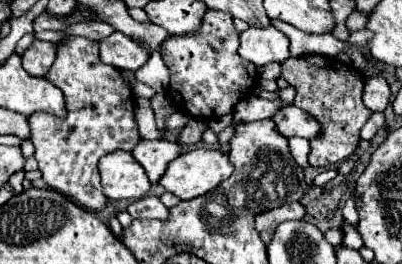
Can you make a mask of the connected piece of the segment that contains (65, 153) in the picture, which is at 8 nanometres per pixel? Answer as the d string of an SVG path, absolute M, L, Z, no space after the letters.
M72 37L66 45L58 47L58 55L56 61L52 63L46 79L50 79L52 85L56 85L58 89L62 89L64 97L66 97L66 107L68 107L68 115L66 119L60 119L56 115L46 115L46 113L34 113L28 123L30 123L30 141L36 147L36 161L40 163L40 171L42 171L42 179L46 181L46 185L62 195L66 195L70 201L74 201L76 205L80 205L82 209L88 211L102 211L106 209L106 195L102 193L100 187L100 173L98 173L98 161L100 157L124 149L130 151L138 141L138 125L134 121L134 103L132 103L132 91L130 87L122 81L118 69L106 65L100 61L98 57L98 43L88 41L84 37Z

